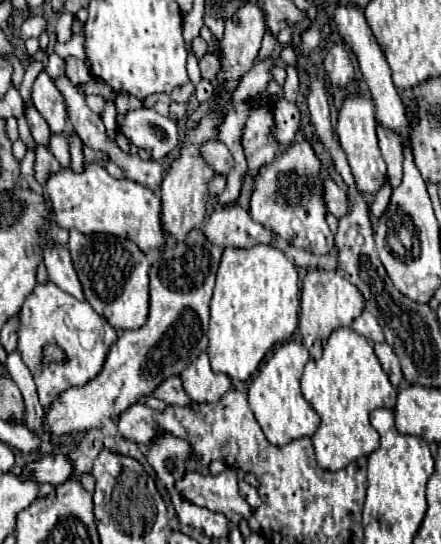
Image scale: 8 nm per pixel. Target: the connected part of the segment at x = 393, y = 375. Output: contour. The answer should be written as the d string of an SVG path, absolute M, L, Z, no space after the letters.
M385 342L383 344L375 344L375 354L377 354L377 358L379 358L385 374L389 376L391 384L399 386L401 380L403 380L403 376L401 376L401 368L399 368L399 358L395 356L393 348L389 344L385 344Z

